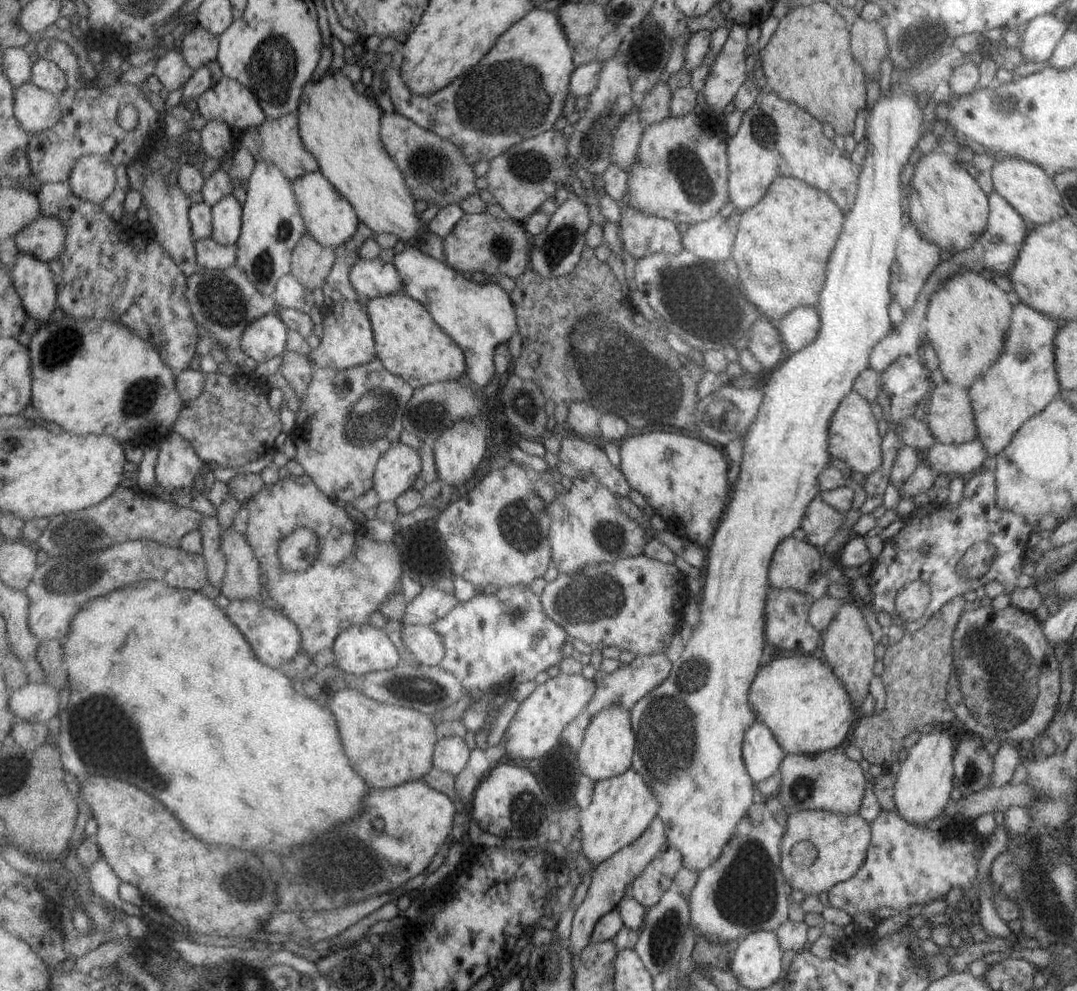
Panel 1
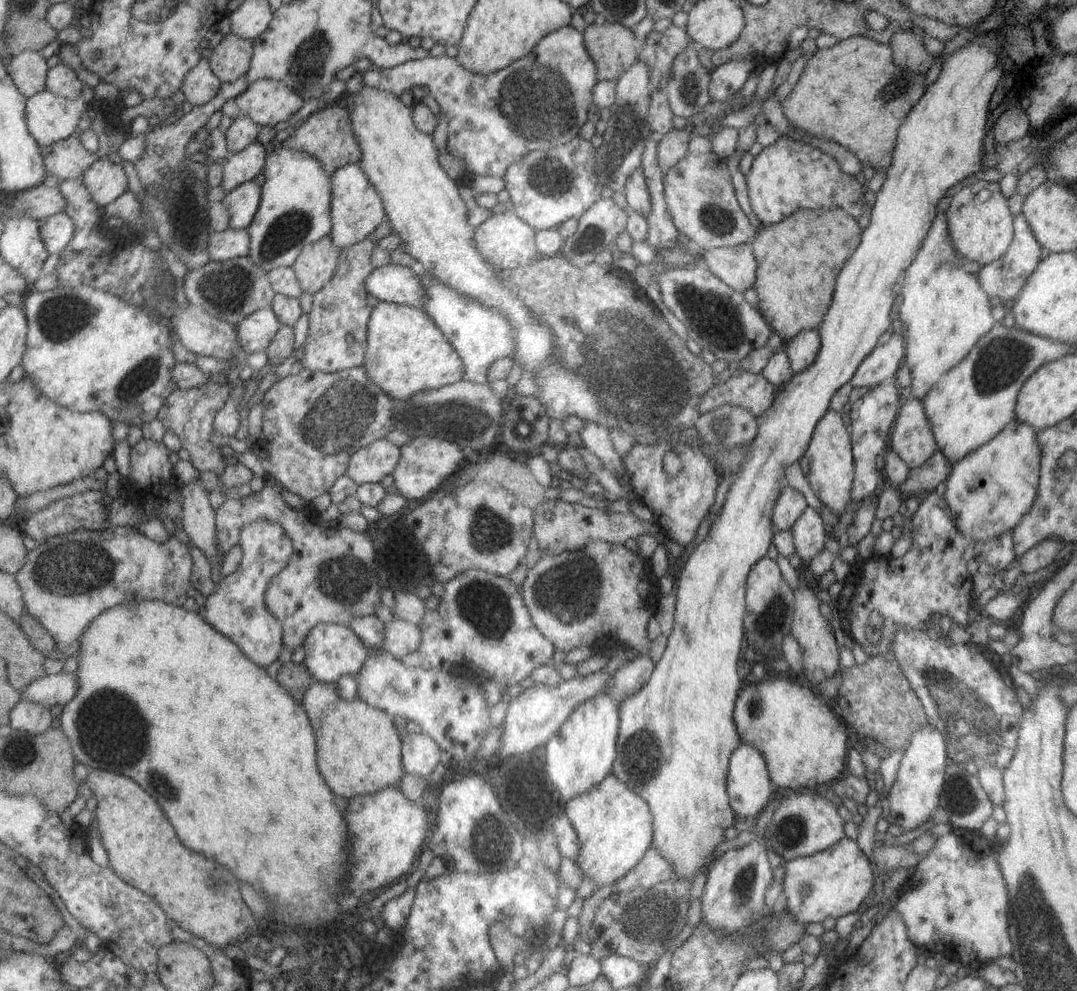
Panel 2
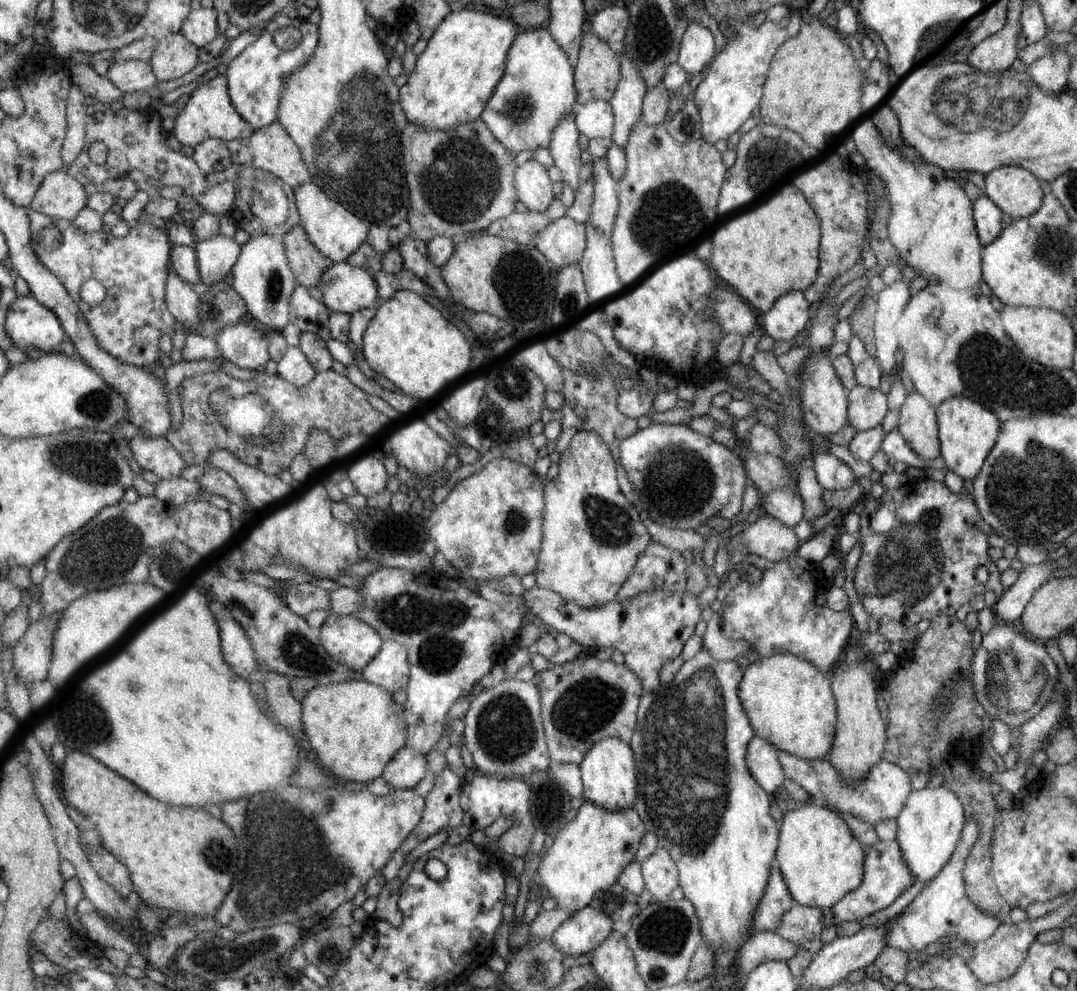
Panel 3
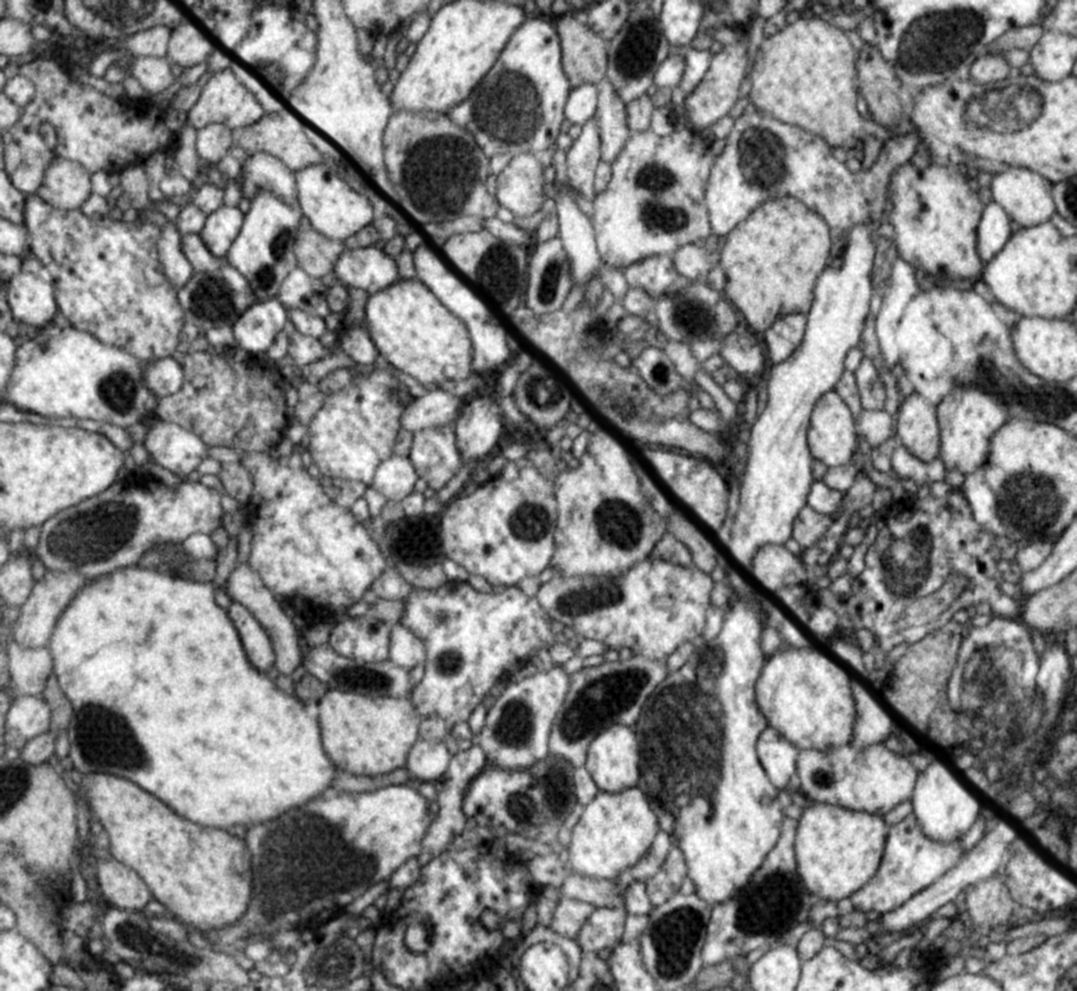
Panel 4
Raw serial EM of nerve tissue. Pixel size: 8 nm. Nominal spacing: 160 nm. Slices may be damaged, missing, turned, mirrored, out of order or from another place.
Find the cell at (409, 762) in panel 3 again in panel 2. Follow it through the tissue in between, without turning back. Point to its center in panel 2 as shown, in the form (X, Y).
(420, 753)

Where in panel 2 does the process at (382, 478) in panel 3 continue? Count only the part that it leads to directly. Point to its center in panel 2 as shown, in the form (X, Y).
(370, 466)

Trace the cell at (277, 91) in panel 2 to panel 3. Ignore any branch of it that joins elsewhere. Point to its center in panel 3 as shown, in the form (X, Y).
(211, 114)

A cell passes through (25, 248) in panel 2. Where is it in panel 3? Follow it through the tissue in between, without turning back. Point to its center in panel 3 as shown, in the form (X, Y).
(32, 325)

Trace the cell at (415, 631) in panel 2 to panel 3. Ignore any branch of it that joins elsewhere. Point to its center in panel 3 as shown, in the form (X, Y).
(392, 672)

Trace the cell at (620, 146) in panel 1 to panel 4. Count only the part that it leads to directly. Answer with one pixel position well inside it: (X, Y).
(610, 116)

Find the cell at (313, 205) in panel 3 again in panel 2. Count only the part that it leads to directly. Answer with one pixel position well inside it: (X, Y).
(358, 212)

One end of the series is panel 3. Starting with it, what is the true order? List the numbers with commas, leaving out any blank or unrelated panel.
3, 4, 1, 2

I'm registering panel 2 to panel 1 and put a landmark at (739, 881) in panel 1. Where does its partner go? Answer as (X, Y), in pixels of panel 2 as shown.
(734, 929)

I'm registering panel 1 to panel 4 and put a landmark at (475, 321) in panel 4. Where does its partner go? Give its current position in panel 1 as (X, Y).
(456, 325)

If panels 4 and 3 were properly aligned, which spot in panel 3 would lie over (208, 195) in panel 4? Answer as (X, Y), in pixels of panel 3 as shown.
(205, 209)

